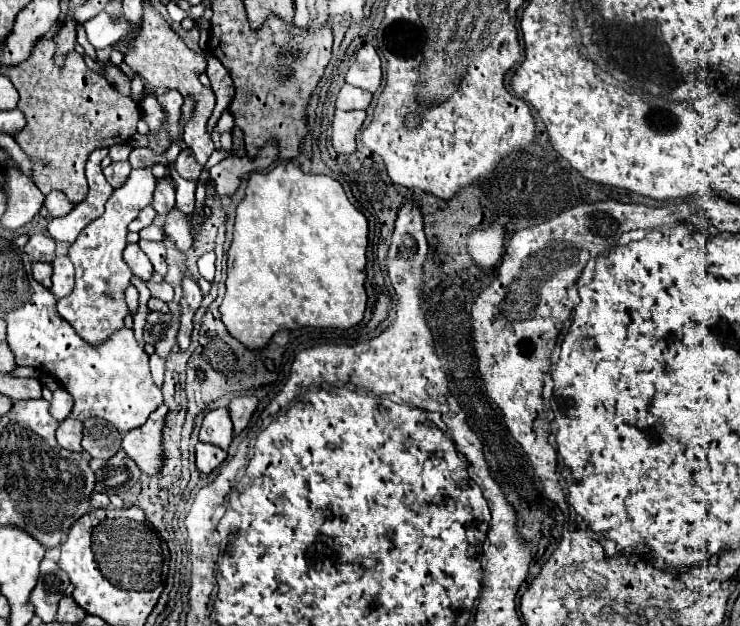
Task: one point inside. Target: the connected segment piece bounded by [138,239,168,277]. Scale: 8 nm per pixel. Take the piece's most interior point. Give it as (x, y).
(156, 251)

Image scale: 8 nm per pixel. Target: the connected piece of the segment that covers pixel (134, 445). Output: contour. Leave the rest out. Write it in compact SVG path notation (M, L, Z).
M159 405L147 419L145 425L131 429L123 437L123 451L137 463L137 467L147 473L155 475L157 467L161 467L161 429L165 419L167 407Z

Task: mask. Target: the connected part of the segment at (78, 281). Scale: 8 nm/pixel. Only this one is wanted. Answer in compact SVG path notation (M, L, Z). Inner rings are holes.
M151 167L133 169L125 185L113 191L105 205L105 213L87 225L85 231L75 239L69 247L69 257L75 265L75 289L69 297L61 297L57 301L59 315L91 345L105 341L113 329L123 325L123 317L127 315L125 303L125 287L129 285L133 273L123 261L123 249L127 245L127 225L137 219L143 207L151 205L155 191L155 175Z

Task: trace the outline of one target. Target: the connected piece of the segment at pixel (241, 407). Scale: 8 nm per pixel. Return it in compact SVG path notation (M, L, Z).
M237 395L229 401L229 413L237 435L247 427L255 409L257 409L257 397L253 395Z

